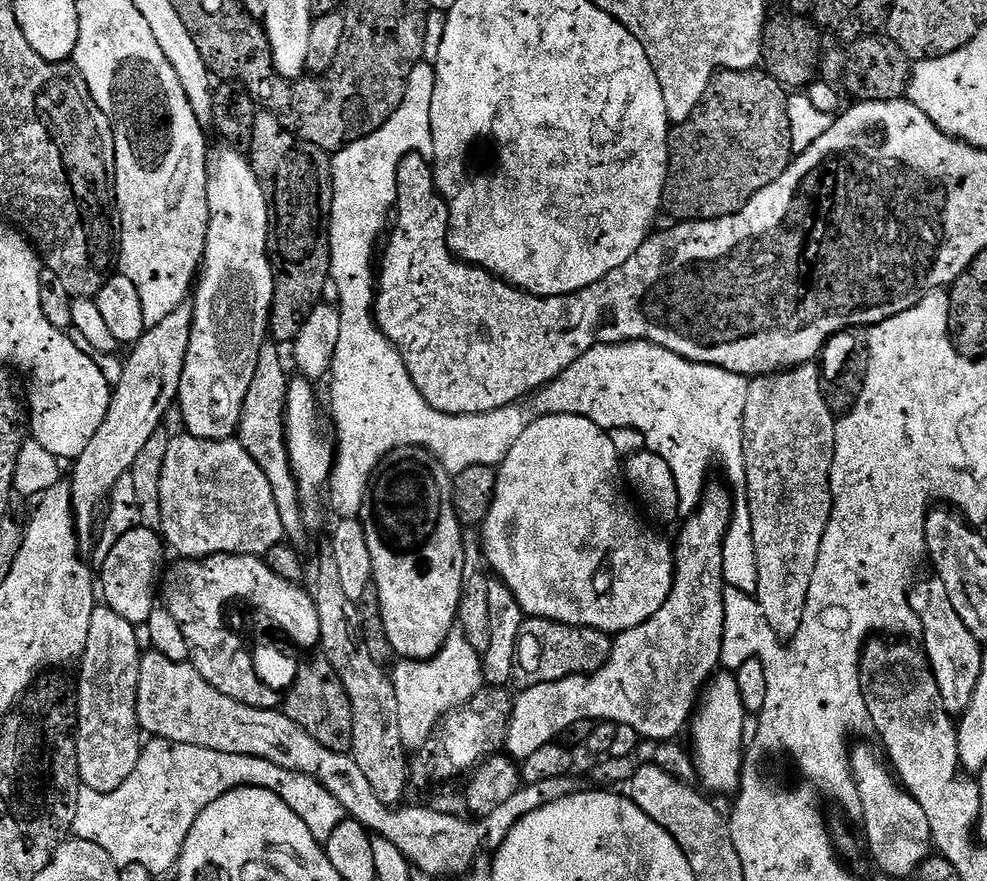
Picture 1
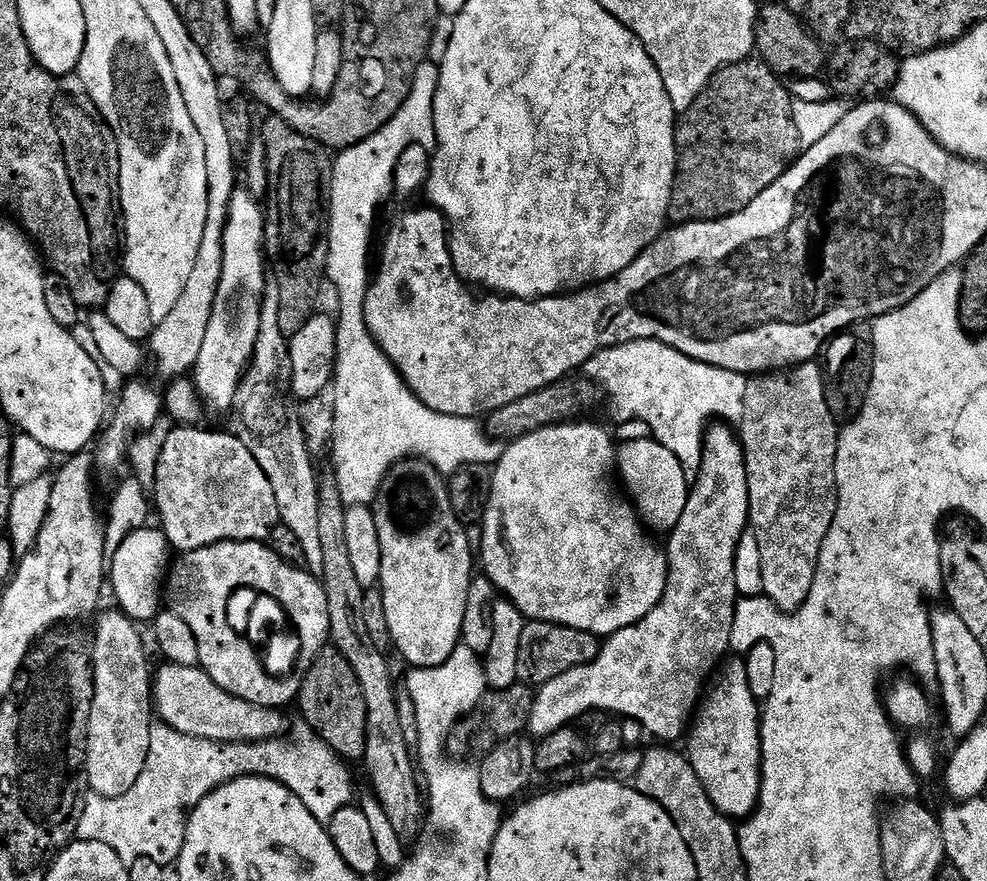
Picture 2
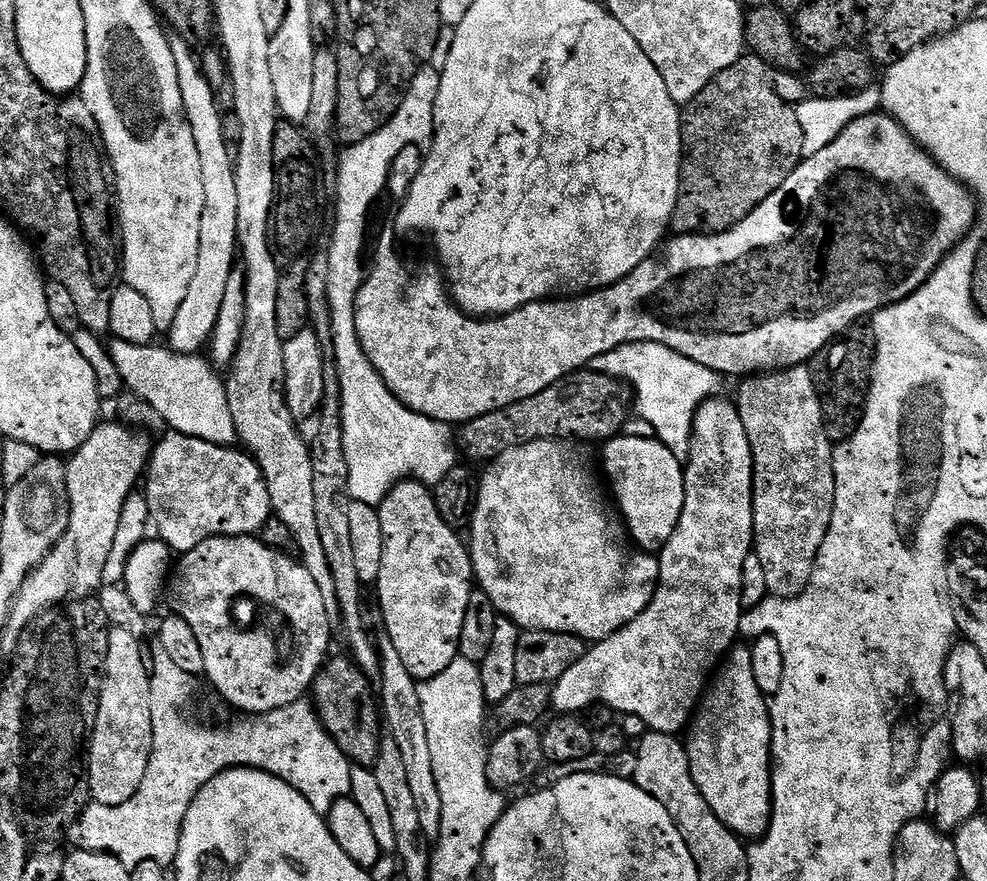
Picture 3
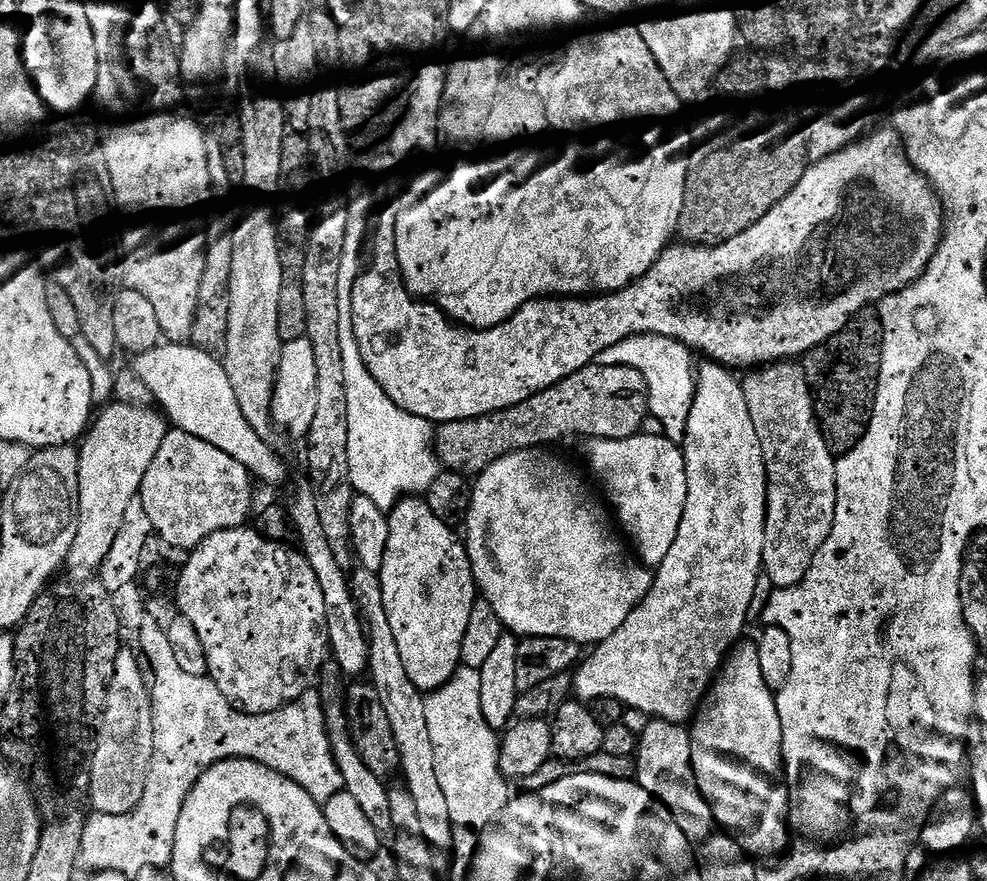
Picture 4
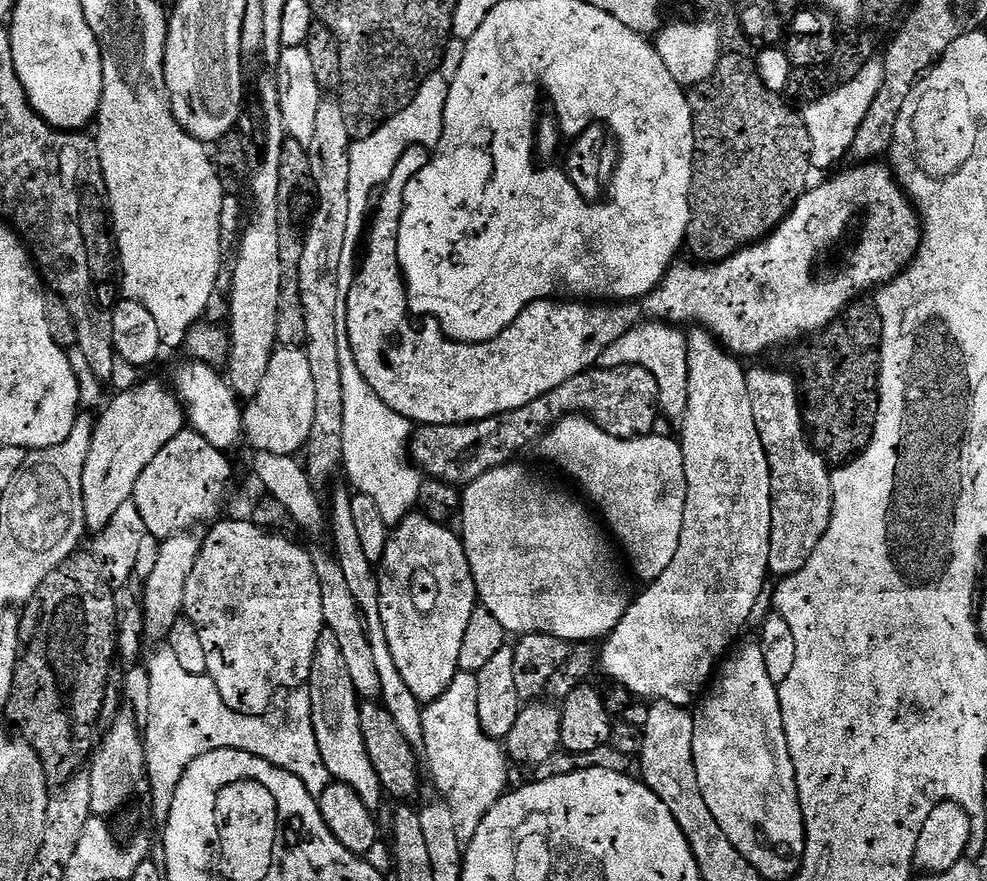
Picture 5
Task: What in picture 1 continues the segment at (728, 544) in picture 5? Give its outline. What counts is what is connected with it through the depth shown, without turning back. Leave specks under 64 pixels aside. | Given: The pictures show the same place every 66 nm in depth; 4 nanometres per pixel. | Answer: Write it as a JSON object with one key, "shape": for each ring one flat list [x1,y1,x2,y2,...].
{"shape":[[709,483,704,497,691,516,683,521,680,537,674,540,676,569,672,589,662,602,662,610,654,614,642,626,619,633,612,641,610,658,596,672,586,676,571,676,558,682,546,682,533,688,523,689,512,701,512,717,508,737,504,742,507,755,517,762,530,758,530,754,542,750,542,746,553,743,567,733,574,722,590,720,611,722,617,726,625,724,635,730,637,737,648,742,672,742,680,731,689,727,695,712,698,697,705,684,721,667,720,655,723,642,723,596,725,590,722,570,722,546,726,530,732,521,734,496,723,483]]}

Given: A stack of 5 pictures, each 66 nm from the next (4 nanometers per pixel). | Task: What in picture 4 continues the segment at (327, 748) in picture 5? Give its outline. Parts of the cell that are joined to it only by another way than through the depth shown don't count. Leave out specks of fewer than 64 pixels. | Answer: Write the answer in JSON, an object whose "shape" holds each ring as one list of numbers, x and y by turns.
{"shape":[[332,666,325,667,322,672,323,680,319,685,319,695,323,697,324,706,324,725,328,728,329,744,332,747,332,754,336,759,336,766,342,774,344,791,362,806,362,811,368,819,374,830,381,834,388,834,392,831,390,822,390,800,388,798,388,788,385,781,375,776,373,771,366,766,362,758,359,757,358,750,355,749,354,742,351,741,351,735,348,733,348,720,345,716,345,697,342,695,342,686,340,688,341,677,337,669]]}

